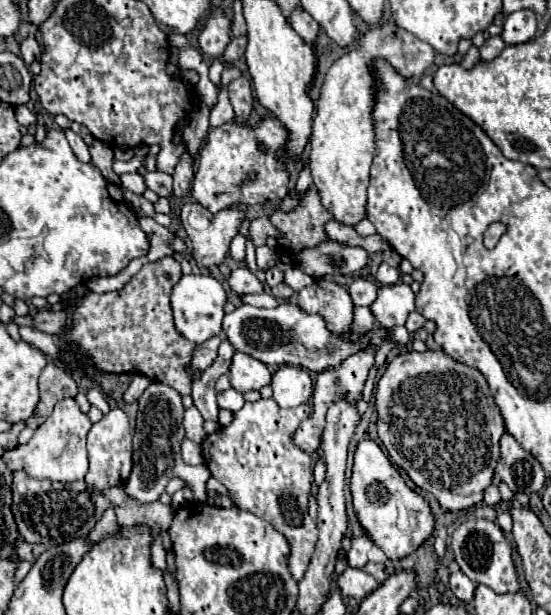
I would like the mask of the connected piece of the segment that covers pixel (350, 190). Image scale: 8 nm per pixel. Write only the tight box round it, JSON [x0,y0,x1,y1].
[308,24,434,226]

